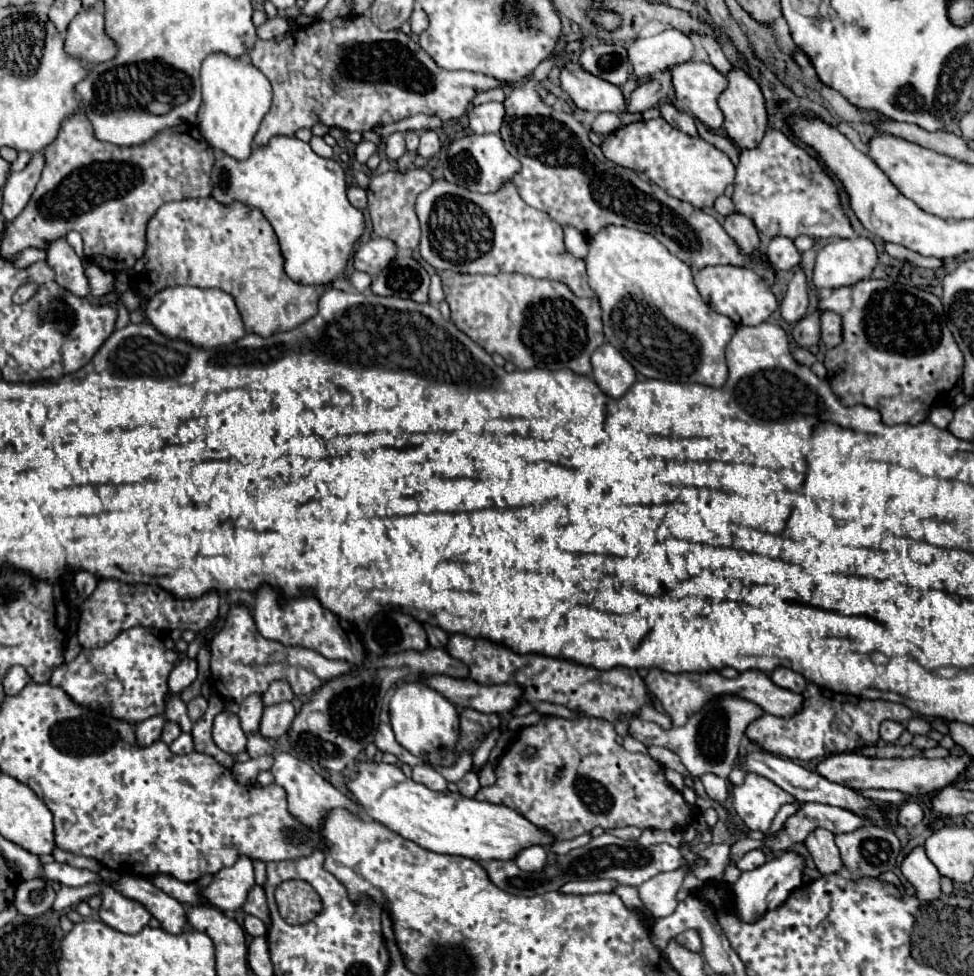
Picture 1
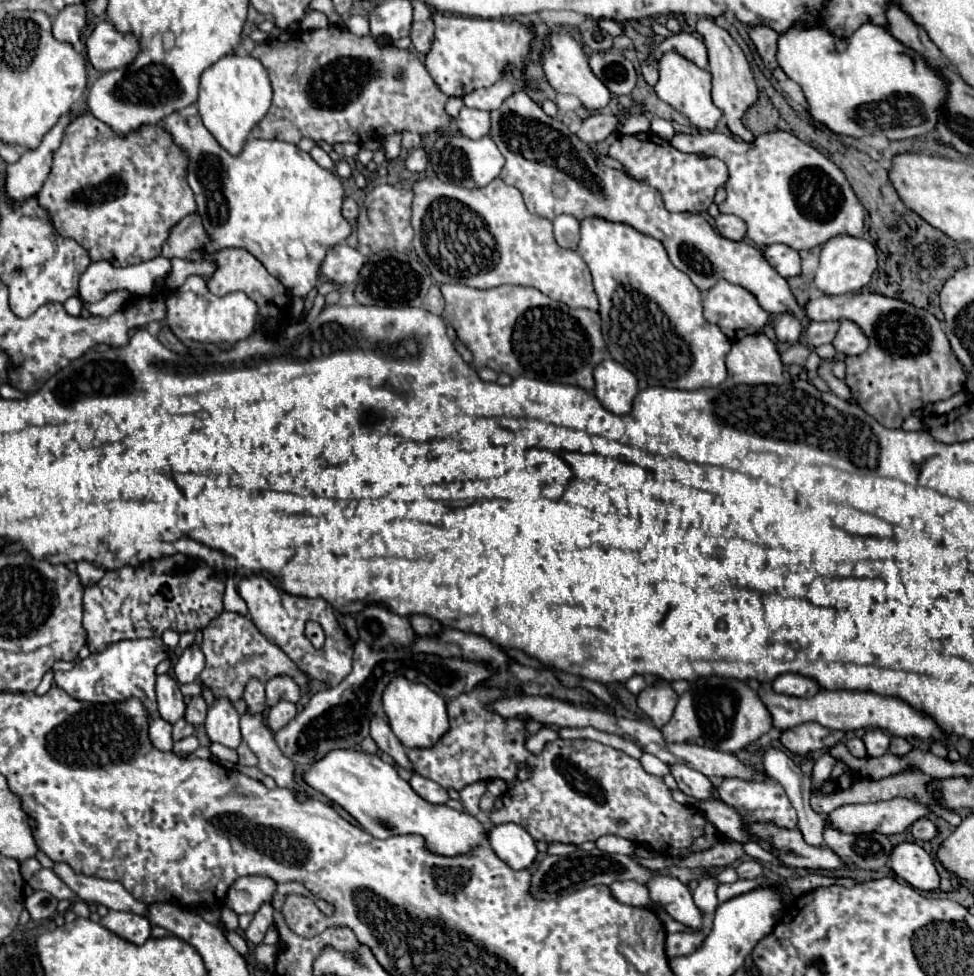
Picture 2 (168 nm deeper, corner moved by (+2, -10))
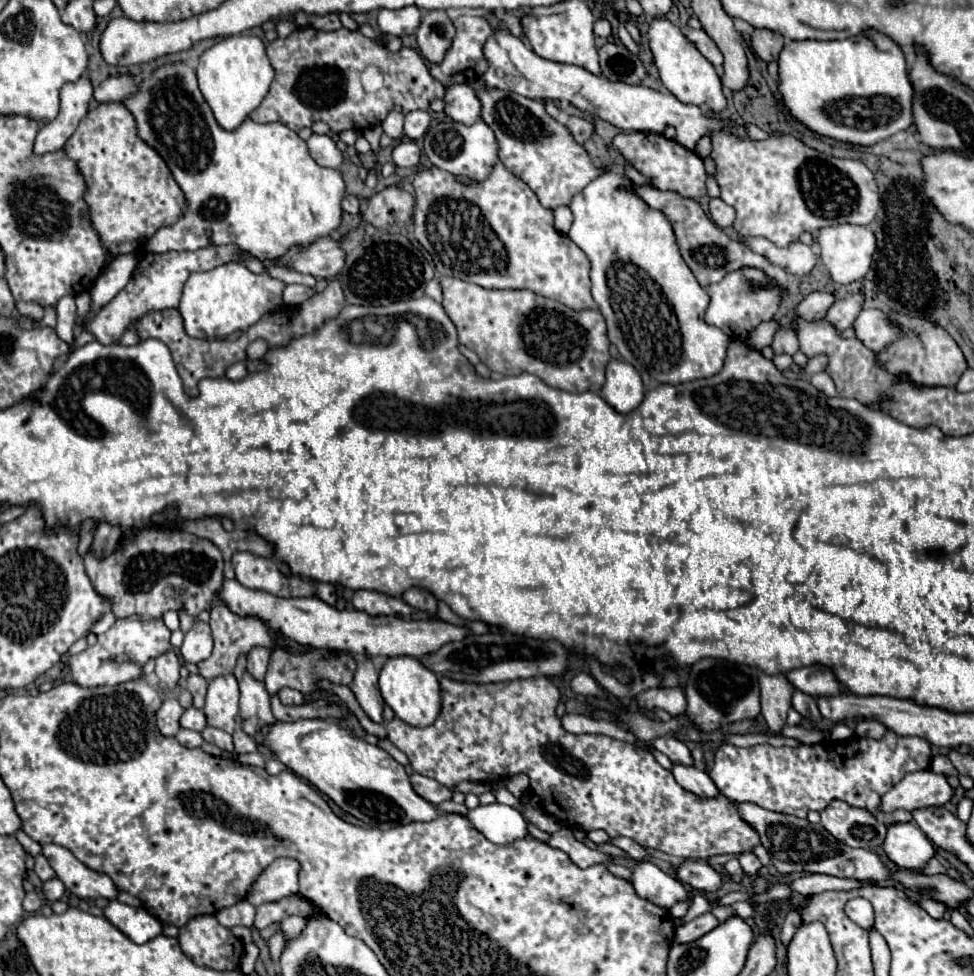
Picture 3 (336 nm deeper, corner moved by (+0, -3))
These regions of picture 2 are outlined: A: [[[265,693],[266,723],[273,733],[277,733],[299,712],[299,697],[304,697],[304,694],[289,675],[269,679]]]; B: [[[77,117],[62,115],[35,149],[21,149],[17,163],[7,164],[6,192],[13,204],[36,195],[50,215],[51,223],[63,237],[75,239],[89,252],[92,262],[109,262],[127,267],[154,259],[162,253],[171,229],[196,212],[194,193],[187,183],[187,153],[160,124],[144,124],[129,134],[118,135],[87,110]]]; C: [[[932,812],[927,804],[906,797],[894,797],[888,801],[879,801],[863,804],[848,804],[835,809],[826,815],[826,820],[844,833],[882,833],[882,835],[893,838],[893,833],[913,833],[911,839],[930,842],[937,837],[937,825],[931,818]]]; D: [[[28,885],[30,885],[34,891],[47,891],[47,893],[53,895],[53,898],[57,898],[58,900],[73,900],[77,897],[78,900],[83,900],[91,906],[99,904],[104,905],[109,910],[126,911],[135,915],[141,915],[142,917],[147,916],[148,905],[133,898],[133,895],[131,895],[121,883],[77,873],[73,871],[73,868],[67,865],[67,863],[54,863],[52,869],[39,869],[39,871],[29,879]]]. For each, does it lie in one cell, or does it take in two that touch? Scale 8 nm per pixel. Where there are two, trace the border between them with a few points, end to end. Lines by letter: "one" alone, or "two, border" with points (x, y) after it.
A: two, border (298, 705), (295, 702), (282, 699), (267, 709)
B: two, border (73, 115), (65, 128), (60, 144), (52, 155), (48, 175), (36, 195)
C: two, border (930, 817), (915, 820), (909, 826), (908, 831)
D: two, border (52, 869), (54, 874), (76, 896)

